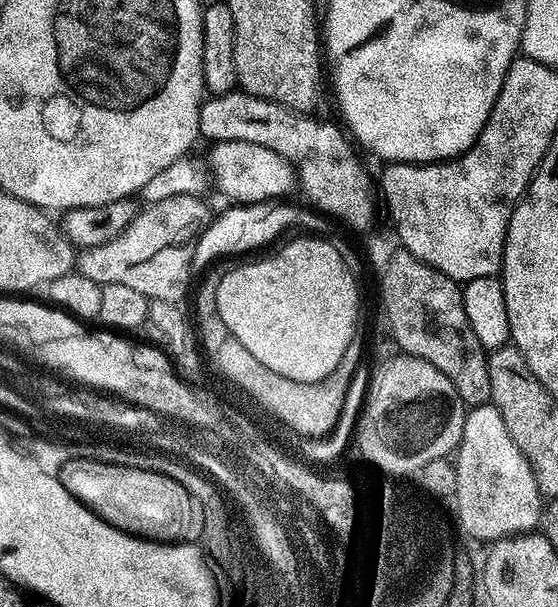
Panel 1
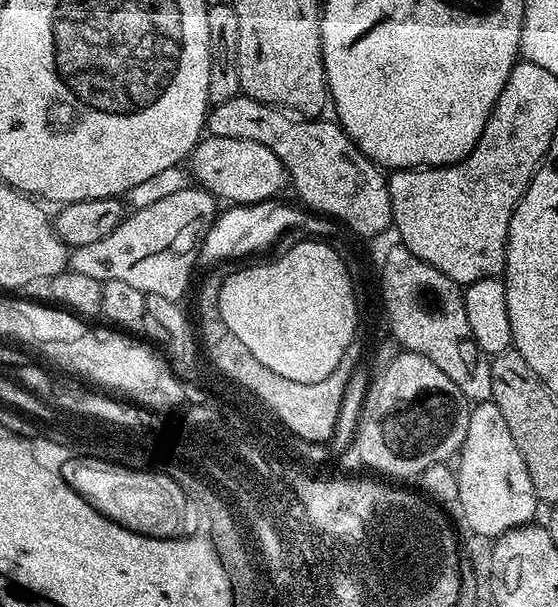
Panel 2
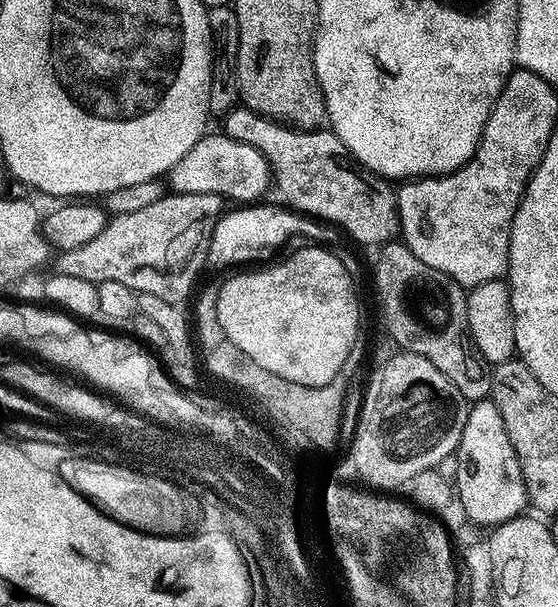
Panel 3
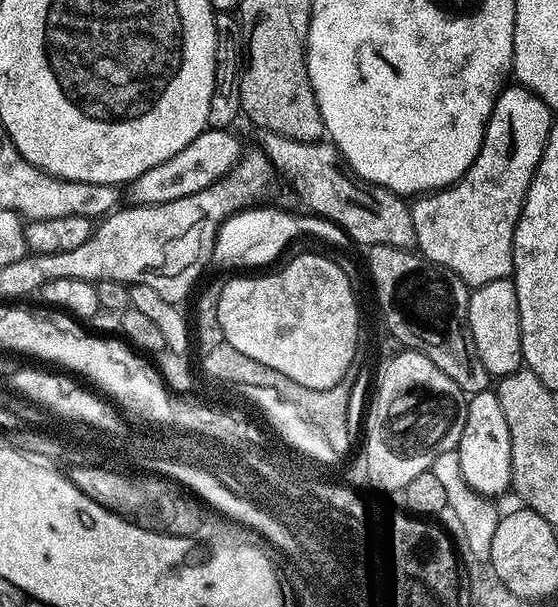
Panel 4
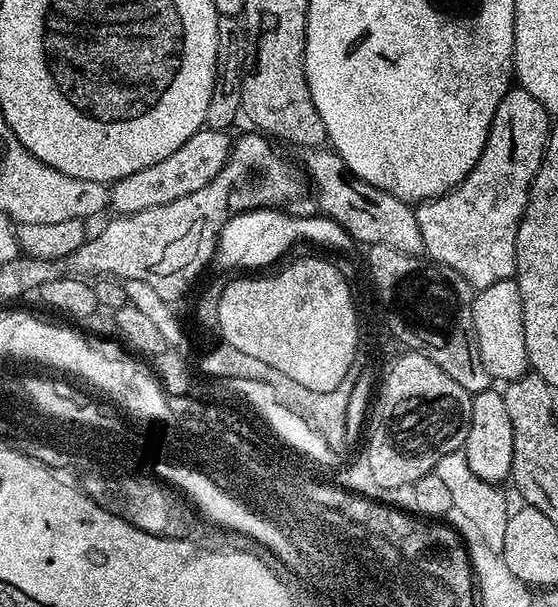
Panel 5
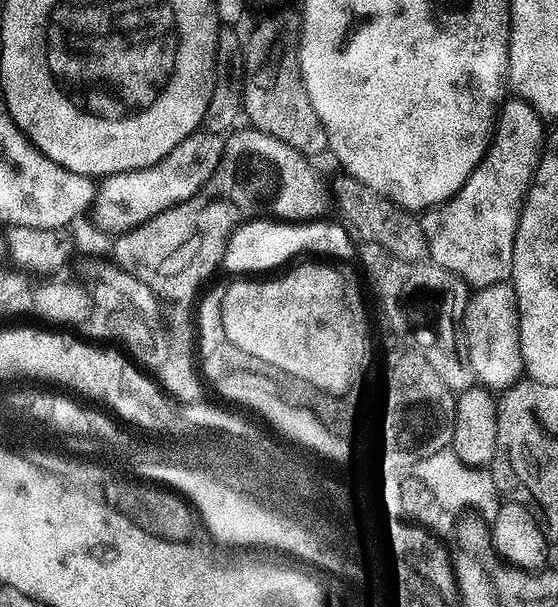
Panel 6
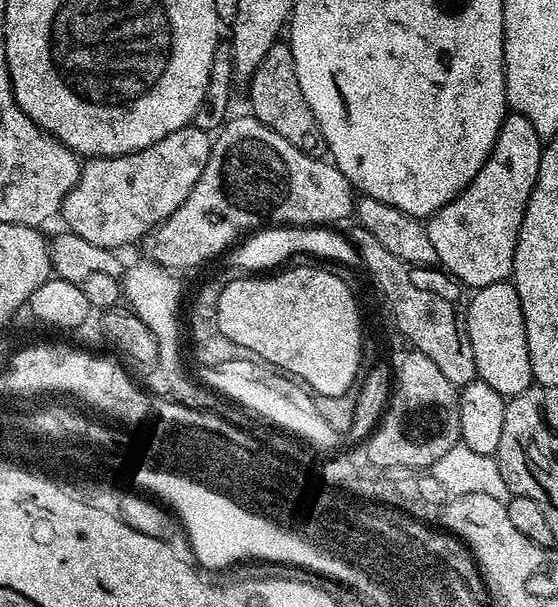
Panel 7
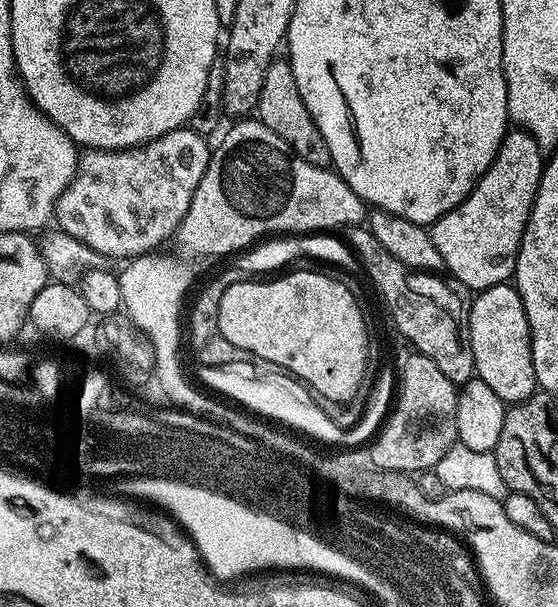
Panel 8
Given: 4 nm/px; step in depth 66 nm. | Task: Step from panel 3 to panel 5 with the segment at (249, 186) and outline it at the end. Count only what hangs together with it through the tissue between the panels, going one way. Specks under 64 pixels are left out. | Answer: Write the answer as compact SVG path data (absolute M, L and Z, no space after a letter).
M203 127L193 134L174 154L154 162L154 166L146 166L146 170L138 170L126 178L115 181L108 194L108 204L113 213L121 216L138 214L142 210L150 210L152 206L162 206L166 202L174 202L186 194L194 194L194 190L202 190L206 182L210 182L222 170L228 161L228 153L232 151L233 141L228 140L229 133L210 127Z

